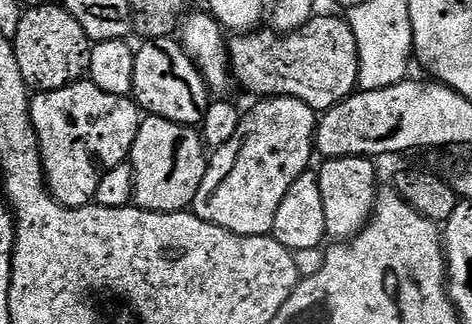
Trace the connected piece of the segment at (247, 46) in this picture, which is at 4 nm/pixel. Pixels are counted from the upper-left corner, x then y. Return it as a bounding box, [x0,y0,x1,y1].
[227,16,360,111]

